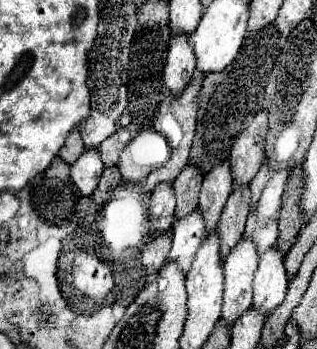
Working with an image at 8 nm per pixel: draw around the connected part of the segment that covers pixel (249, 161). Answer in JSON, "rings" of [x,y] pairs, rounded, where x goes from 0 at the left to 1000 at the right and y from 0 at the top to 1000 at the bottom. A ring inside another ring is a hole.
{"rings":[[[811,324],[804,347],[754,387],[748,410],[729,427],[729,490],[735,536],[785,530],[830,473],[830,404],[842,381],[842,324]]]}

